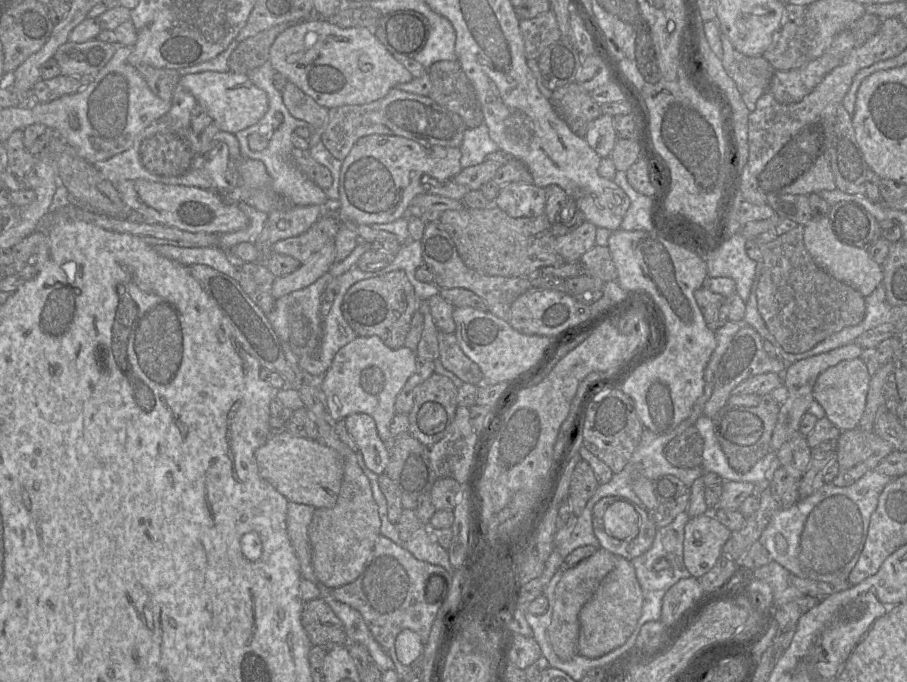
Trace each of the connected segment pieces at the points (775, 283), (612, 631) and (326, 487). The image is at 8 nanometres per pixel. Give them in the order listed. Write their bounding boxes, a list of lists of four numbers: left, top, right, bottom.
[[754,225,866,354],[578,555,643,657],[255,431,344,508]]

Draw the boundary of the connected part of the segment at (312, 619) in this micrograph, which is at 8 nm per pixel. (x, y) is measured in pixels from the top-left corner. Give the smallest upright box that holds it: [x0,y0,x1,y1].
[301,597,348,651]

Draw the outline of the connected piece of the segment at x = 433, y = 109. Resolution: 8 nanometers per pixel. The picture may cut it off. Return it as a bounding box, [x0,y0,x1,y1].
[320,88,467,161]

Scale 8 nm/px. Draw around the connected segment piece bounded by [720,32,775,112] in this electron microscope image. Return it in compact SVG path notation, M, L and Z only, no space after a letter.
M722 32L720 39L723 48L722 65L752 112L756 108L757 100L768 90L775 69L762 56L746 56L737 51Z

